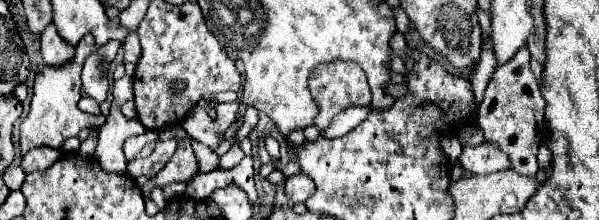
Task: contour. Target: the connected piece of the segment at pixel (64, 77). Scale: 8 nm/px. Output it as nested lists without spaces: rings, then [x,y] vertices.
[[[84,37],[80,45],[76,47],[76,57],[70,61],[70,65],[62,69],[50,69],[44,67],[44,71],[36,77],[34,81],[34,97],[32,97],[32,107],[28,117],[20,125],[20,151],[26,155],[34,147],[52,147],[60,149],[62,143],[68,137],[76,137],[84,127],[101,127],[105,122],[105,117],[90,115],[78,109],[78,99],[80,99],[80,71],[84,65],[84,59],[90,53],[96,53],[98,47],[94,45],[92,37]]]

